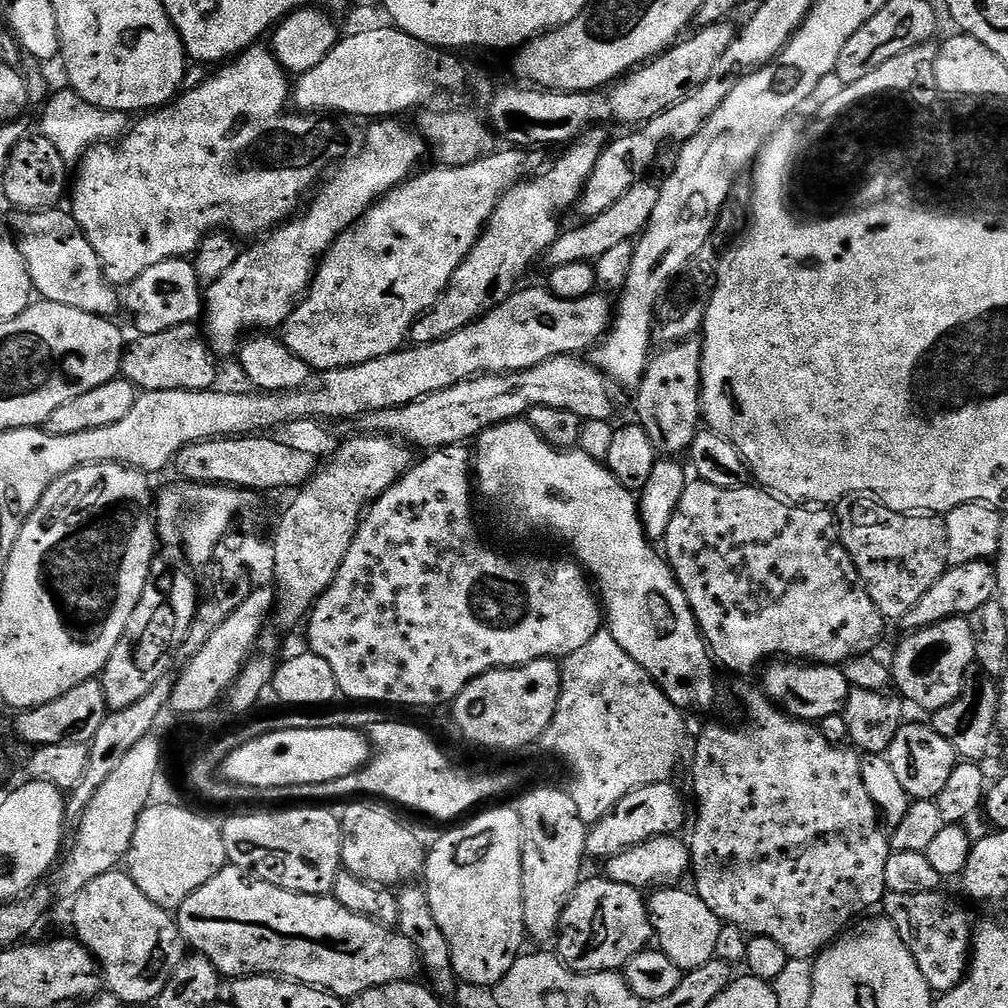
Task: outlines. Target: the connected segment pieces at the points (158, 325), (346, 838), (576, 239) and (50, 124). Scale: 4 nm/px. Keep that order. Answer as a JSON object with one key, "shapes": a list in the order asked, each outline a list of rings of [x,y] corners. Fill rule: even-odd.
{"shapes":[[[[191,259],[158,262],[158,266],[150,266],[146,274],[138,274],[125,292],[128,293],[123,293],[123,307],[128,307],[140,336],[162,334],[166,330],[174,330],[174,326],[196,324],[201,319],[202,285]]],[[[384,802],[349,804],[352,805],[342,812],[340,822],[343,871],[385,886],[404,886],[415,881],[423,873],[426,848],[416,841],[415,834],[400,821],[401,813]]],[[[645,178],[643,180],[639,180],[634,186],[630,186],[630,190],[626,194],[622,194],[622,198],[618,198],[618,202],[614,202],[614,206],[610,206],[610,210],[602,210],[602,214],[600,216],[593,216],[585,219],[583,221],[584,225],[582,225],[581,228],[572,228],[569,232],[568,229],[561,231],[559,240],[556,241],[550,252],[550,256],[553,256],[554,258],[553,261],[555,261],[556,264],[569,264],[570,262],[595,262],[599,256],[606,254],[606,250],[610,250],[614,246],[622,246],[623,244],[635,241],[637,237],[643,233],[644,229],[647,228],[650,218],[654,214],[654,206],[658,206],[658,194],[660,193],[660,190],[655,183],[652,185],[650,181],[651,179]]],[[[71,90],[65,92],[53,91],[43,105],[44,113],[40,116],[39,135],[58,149],[58,154],[70,166],[84,159],[85,152],[95,144],[106,144],[119,141],[120,137],[130,127],[130,116],[127,112],[111,112],[105,108],[86,102],[79,94]],[[48,104],[48,105],[47,105]]]]}

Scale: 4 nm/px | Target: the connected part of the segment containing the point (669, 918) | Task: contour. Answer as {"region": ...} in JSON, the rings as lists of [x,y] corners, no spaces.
{"region":[[[684,886],[661,888],[653,891],[647,901],[648,912],[652,915],[654,940],[659,951],[664,952],[666,958],[674,962],[674,966],[690,973],[714,959],[718,946],[718,930],[722,922],[695,891],[688,889],[687,892],[686,889]]]}

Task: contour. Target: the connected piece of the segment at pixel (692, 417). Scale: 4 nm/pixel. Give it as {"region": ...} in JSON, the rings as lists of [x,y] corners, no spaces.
{"region":[[[689,338],[679,341],[663,349],[651,357],[644,371],[644,377],[639,386],[634,389],[636,396],[635,423],[646,430],[650,442],[654,442],[657,453],[664,458],[680,458],[691,449],[696,433],[702,424],[702,409],[700,407],[700,367],[702,366],[702,344],[699,339]]]}

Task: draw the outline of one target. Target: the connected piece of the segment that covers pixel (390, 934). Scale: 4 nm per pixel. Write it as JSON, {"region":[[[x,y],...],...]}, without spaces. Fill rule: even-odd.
{"region":[[[225,866],[218,874],[214,874],[214,878],[210,878],[210,882],[206,882],[206,886],[194,890],[194,894],[190,894],[190,898],[186,898],[186,902],[182,902],[182,906],[175,909],[174,919],[185,941],[187,941],[191,947],[193,944],[193,946],[196,947],[193,949],[195,949],[199,955],[205,956],[205,958],[220,971],[221,977],[224,978],[279,976],[286,980],[294,980],[298,984],[311,984],[314,988],[322,988],[326,992],[331,992],[333,996],[351,998],[353,996],[361,996],[366,990],[377,988],[378,986],[397,984],[403,980],[411,981],[413,977],[415,977],[412,975],[414,975],[416,971],[419,973],[422,968],[416,947],[413,946],[411,939],[404,936],[399,930],[393,930],[391,927],[374,922],[362,914],[354,914],[350,910],[346,910],[346,906],[342,906],[331,895],[303,896],[297,892],[282,890],[278,886],[268,884],[264,880],[253,878],[251,875],[244,873],[241,868],[231,866]]]}

